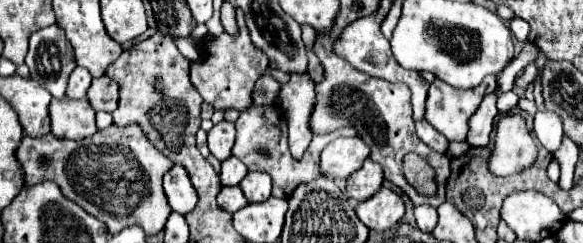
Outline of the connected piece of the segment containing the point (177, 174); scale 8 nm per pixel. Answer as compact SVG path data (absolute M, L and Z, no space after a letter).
M173 165L163 175L163 189L173 211L185 215L197 205L197 191L191 185L187 171L181 165Z

